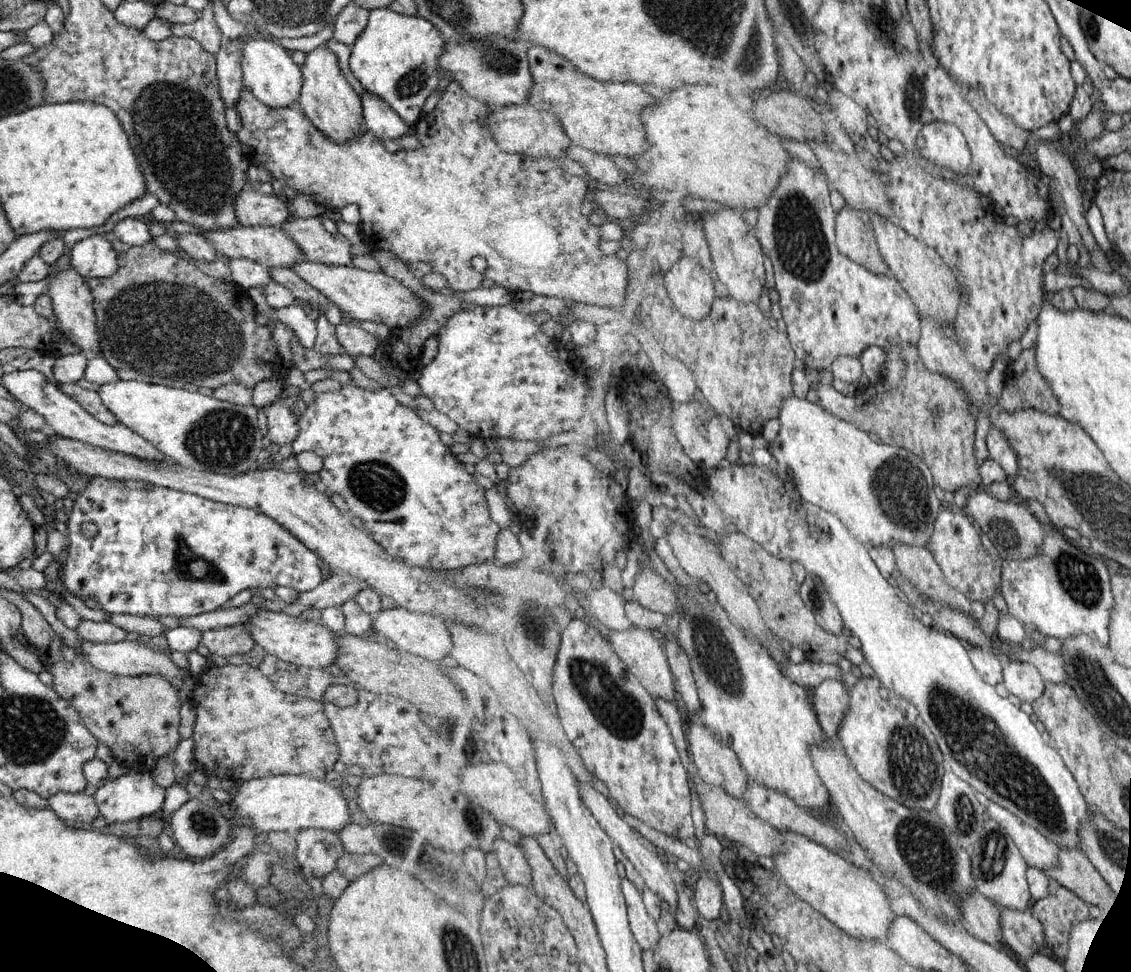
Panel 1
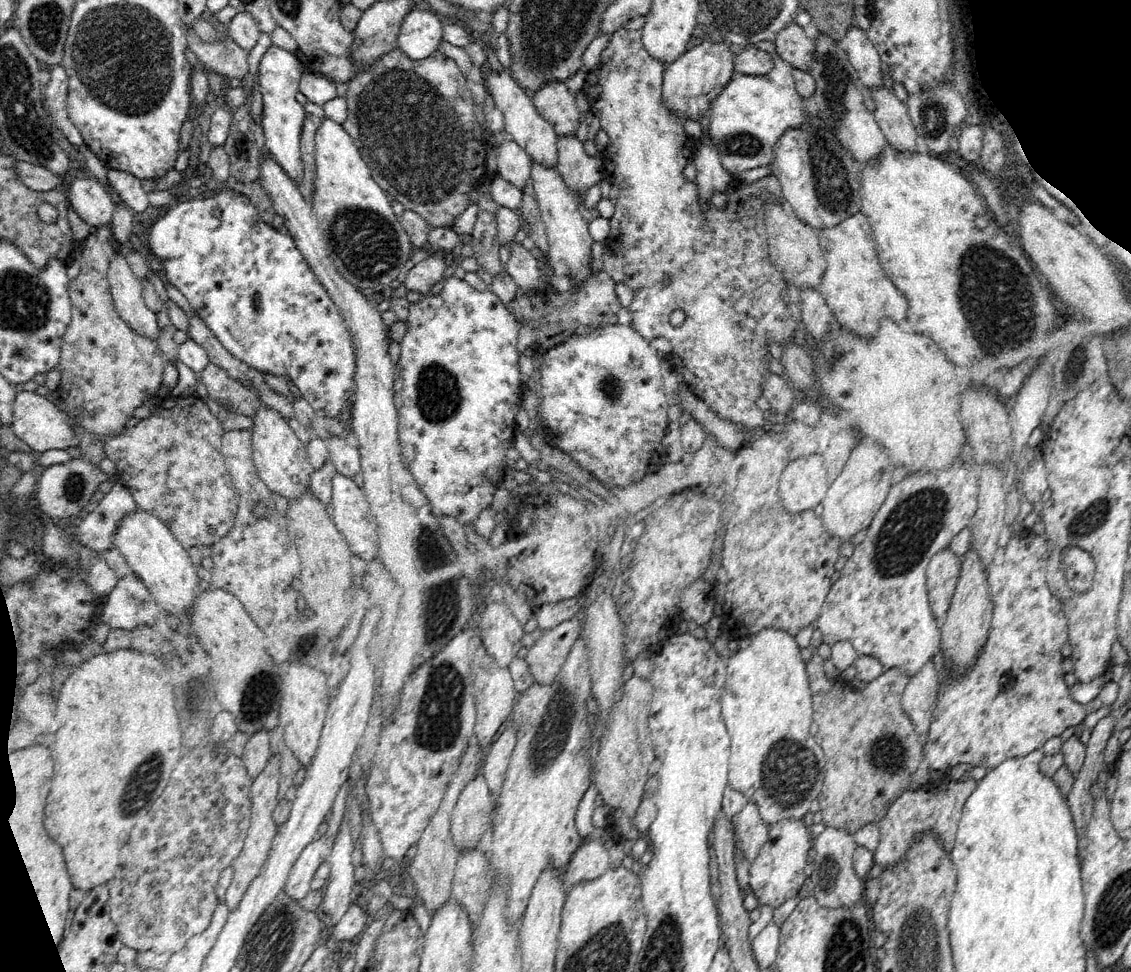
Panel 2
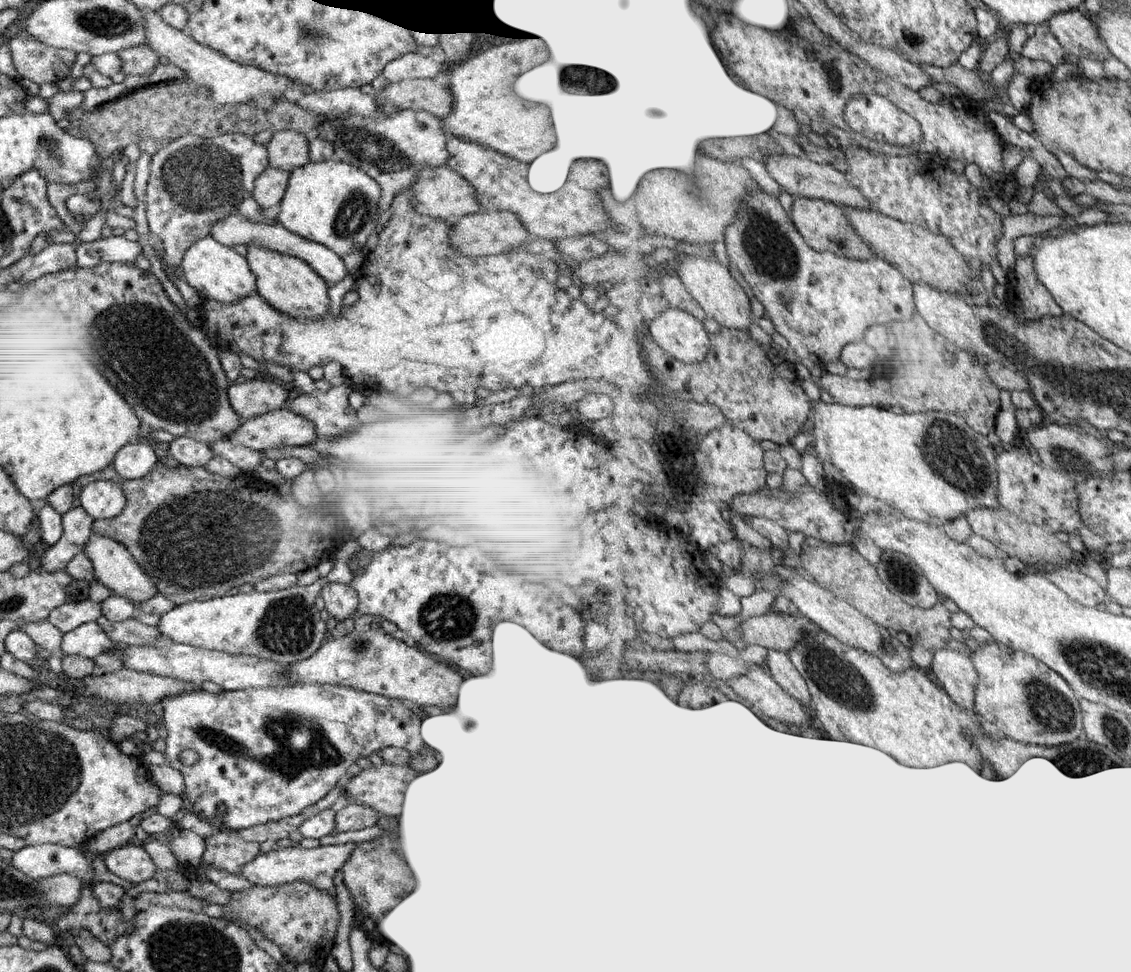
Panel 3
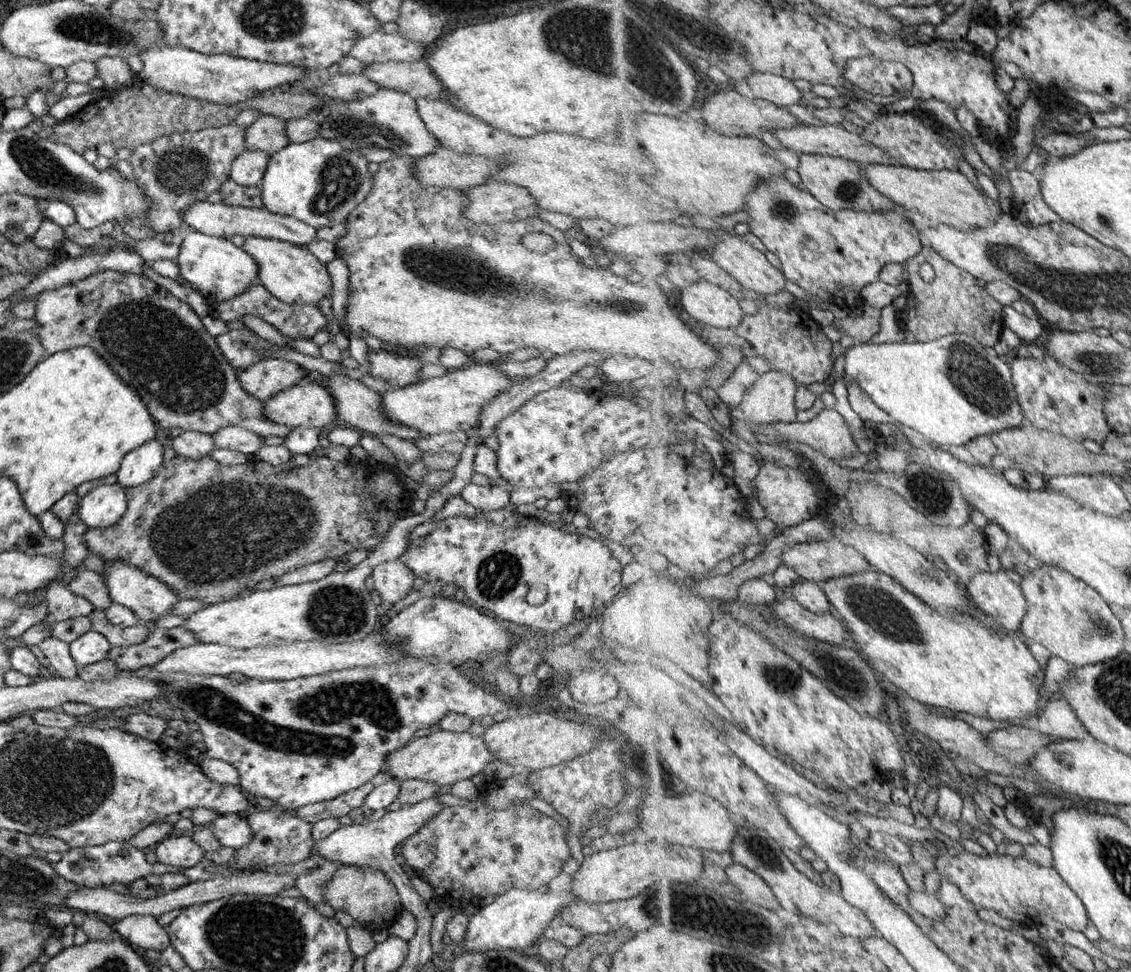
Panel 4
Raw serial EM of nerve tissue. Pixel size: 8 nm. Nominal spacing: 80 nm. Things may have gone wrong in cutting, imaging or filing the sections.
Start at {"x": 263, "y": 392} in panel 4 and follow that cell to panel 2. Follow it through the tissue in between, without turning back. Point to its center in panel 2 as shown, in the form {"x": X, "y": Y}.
{"x": 554, "y": 102}

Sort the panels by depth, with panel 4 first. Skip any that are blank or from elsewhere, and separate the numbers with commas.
4, 3, 1, 2

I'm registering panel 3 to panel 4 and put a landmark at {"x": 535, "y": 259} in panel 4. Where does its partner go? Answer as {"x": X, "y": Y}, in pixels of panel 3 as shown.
{"x": 534, "y": 290}

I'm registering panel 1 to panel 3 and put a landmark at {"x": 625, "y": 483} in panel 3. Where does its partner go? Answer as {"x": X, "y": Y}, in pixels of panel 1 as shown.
{"x": 590, "y": 416}

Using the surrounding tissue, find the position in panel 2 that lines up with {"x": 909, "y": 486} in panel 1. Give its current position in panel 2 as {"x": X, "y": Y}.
{"x": 800, "y": 784}

